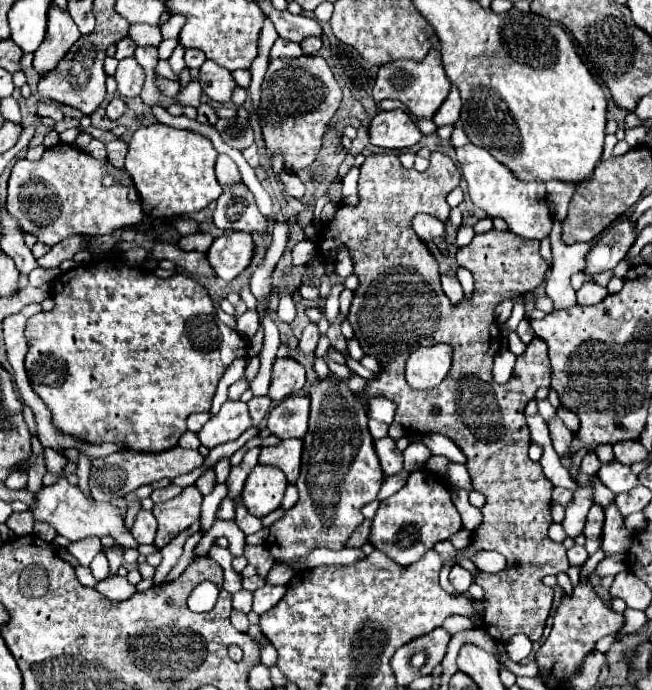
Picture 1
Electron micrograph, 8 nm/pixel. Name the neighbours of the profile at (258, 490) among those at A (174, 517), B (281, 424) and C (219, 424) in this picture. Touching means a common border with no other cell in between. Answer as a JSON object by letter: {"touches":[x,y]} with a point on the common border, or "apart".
{"A":"apart","B":"apart","C":"apart"}

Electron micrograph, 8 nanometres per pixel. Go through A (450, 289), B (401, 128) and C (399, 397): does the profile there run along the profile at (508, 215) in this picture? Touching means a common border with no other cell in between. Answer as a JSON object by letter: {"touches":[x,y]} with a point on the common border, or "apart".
{"A":"apart","B":"apart","C":{"touches":[521,236]}}

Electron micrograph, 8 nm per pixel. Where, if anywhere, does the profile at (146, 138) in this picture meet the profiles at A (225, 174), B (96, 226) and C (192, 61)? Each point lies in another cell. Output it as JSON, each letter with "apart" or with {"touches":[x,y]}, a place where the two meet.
{"A":{"touches":[215,172]},"B":{"touches":[141,208]},"C":"apart"}

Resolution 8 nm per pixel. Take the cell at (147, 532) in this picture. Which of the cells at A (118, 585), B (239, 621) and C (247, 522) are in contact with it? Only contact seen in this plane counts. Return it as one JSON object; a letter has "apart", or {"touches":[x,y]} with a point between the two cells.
{"A":"apart","B":"apart","C":"apart"}

